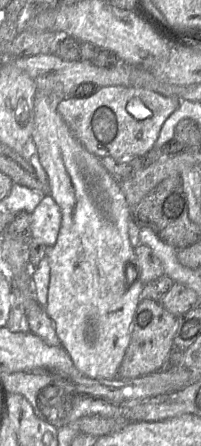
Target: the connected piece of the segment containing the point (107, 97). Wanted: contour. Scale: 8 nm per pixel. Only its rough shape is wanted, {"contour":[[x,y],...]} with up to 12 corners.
{"contour":[[133,86],[57,112],[98,158],[145,157],[181,100]]}

